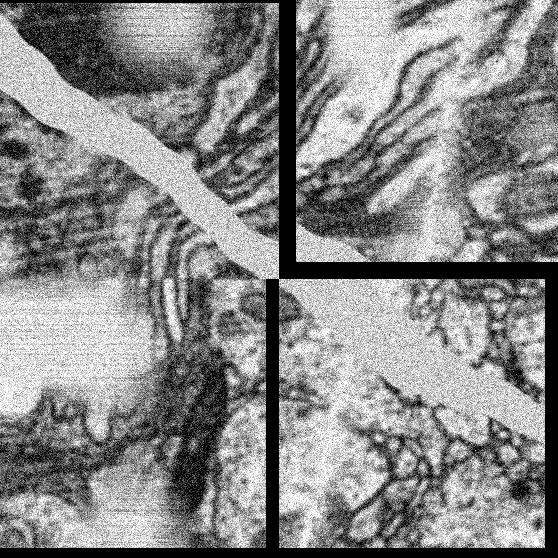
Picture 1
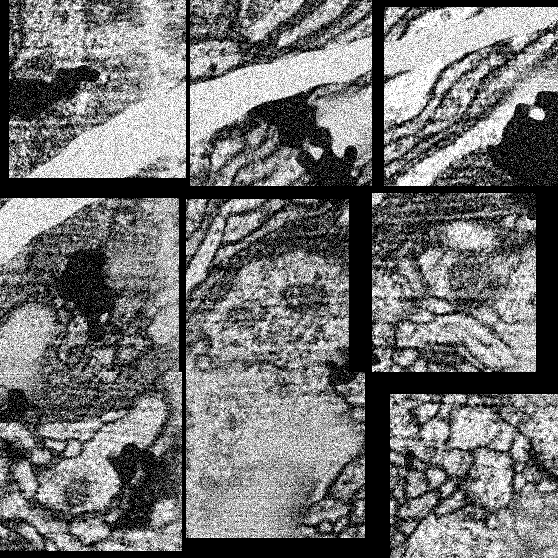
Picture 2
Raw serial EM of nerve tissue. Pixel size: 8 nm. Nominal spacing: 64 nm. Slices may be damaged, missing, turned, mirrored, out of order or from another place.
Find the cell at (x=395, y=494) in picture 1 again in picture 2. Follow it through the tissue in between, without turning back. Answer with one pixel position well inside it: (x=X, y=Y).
(x=417, y=508)

